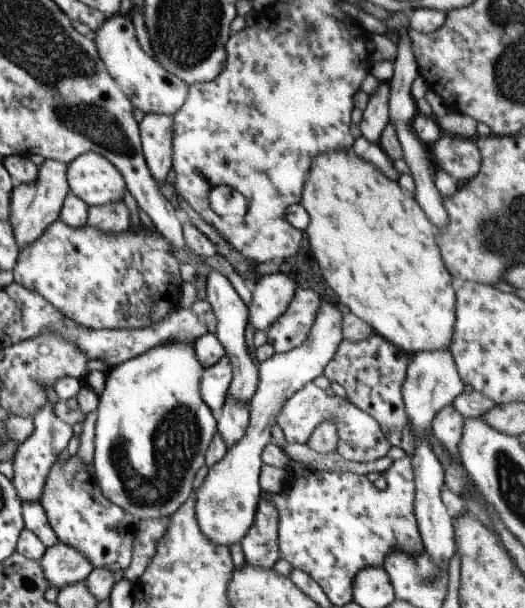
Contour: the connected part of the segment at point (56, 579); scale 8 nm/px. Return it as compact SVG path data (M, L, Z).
M60 540L57 544L46 547L45 554L39 561L47 584L57 590L75 582L84 582L94 569L91 560L83 556L81 550L63 544Z

